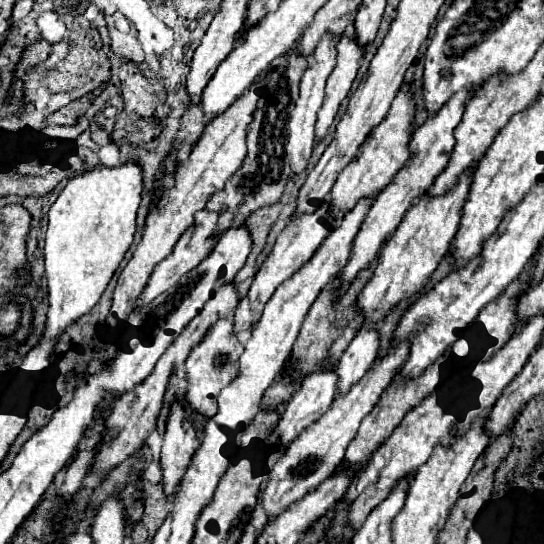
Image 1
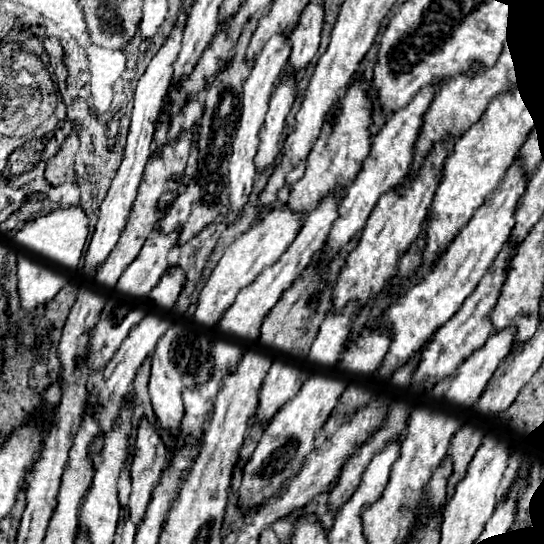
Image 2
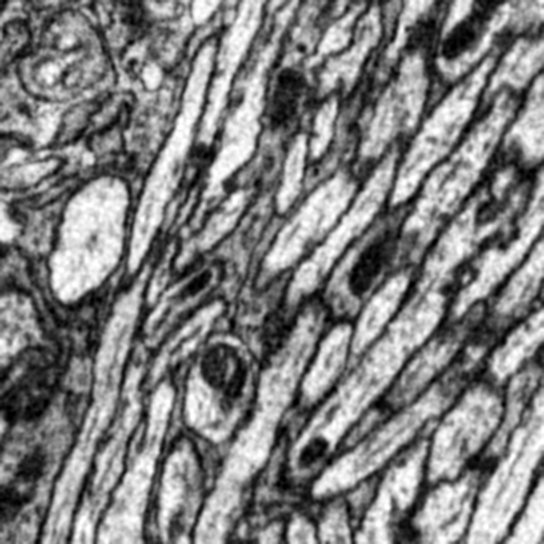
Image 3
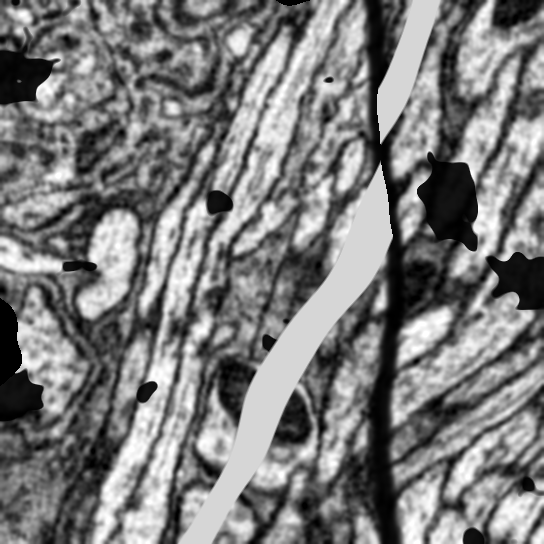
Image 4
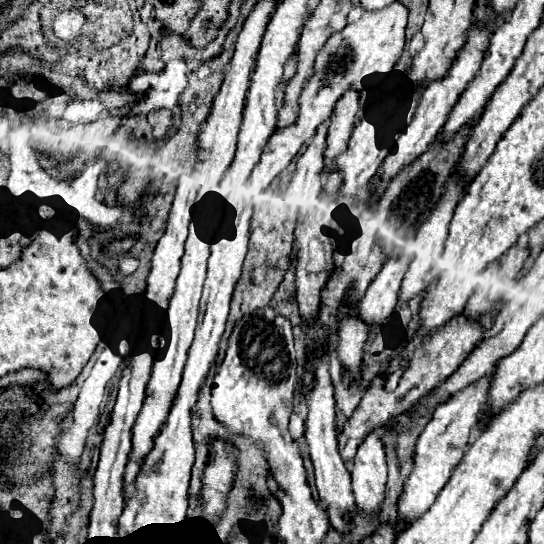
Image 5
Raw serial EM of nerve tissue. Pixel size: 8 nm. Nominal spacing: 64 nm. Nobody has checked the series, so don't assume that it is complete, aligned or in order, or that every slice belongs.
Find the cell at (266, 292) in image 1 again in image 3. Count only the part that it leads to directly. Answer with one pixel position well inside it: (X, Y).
(322, 211)

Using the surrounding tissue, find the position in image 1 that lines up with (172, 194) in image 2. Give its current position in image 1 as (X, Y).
(228, 166)

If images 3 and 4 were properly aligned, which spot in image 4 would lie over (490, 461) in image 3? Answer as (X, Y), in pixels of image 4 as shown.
(495, 499)

